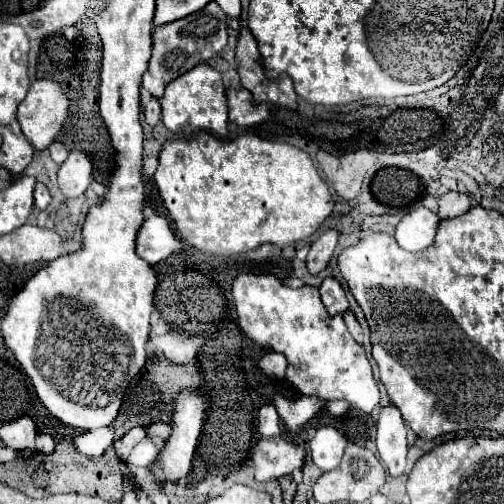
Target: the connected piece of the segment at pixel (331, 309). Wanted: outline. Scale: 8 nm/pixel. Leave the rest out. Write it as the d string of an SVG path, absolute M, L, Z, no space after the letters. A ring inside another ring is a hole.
M325 279L323 285L319 287L319 291L321 291L321 301L331 317L337 313L343 313L349 307L345 291L337 279Z

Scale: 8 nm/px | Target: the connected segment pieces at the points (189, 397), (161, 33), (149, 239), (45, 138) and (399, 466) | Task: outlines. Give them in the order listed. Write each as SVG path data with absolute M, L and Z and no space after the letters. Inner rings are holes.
M183 391L177 399L175 399L175 407L173 407L173 435L167 439L165 449L159 453L157 461L159 461L159 471L155 471L155 477L159 483L165 481L177 481L183 479L189 473L192 467L192 460L197 449L197 439L201 435L201 427L203 427L203 411L205 411L205 399L199 395L193 395L189 391Z
M211 1L201 11L187 15L185 19L177 19L175 23L165 23L153 29L153 57L149 61L149 69L143 75L143 87L153 95L161 97L163 89L169 81L187 73L199 63L207 63L213 55L223 51L227 45L227 17L221 7ZM189 39L191 39L191 55L189 55Z
M155 215L145 219L137 235L137 253L151 265L167 259L169 255L183 253L183 243L169 227L167 217Z
M37 79L31 85L27 97L18 106L17 118L35 150L45 150L55 141L64 126L68 109L69 99L55 81Z
M385 405L377 419L377 451L387 471L393 477L405 473L407 463L407 437L405 423L395 405Z

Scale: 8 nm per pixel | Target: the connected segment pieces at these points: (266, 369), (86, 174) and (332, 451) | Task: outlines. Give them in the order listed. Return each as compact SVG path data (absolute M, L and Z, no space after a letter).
M265 353L259 359L259 367L263 373L267 373L273 379L283 379L285 371L287 371L287 359L283 353Z
M71 151L65 163L57 173L59 189L67 199L79 197L85 193L89 183L93 181L93 163L81 151Z
M319 427L315 437L309 441L311 459L321 471L331 471L339 465L345 445L345 437L335 427Z

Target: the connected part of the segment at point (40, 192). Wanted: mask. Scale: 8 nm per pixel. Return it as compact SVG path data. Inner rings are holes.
M37 183L37 185L35 185L33 197L35 197L35 207L41 209L41 211L47 209L47 205L51 203L51 195L49 195L49 191L47 191L47 187L45 187L43 183Z

